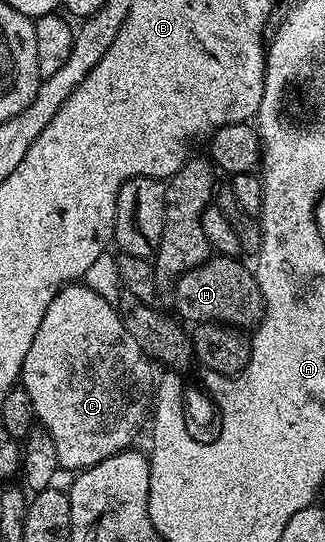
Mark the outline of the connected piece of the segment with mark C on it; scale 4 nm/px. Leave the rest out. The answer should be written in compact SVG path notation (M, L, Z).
M77 281L63 287L58 293L58 297L54 297L54 301L50 301L50 309L46 309L46 317L42 317L42 325L38 325L38 333L34 333L34 341L30 344L30 353L26 353L26 361L22 361L18 383L26 393L30 393L30 401L39 426L48 431L50 437L54 437L54 449L58 449L58 461L65 472L67 470L72 471L71 473L82 472L87 467L93 467L102 461L106 461L106 457L119 455L131 448L128 446L131 445L132 438L139 433L140 426L143 423L145 426L146 416L150 411L150 400L154 395L154 374L152 375L151 366L153 364L149 357L144 354L137 341L127 331L119 310L111 300L104 299L89 287L85 287L83 282Z

